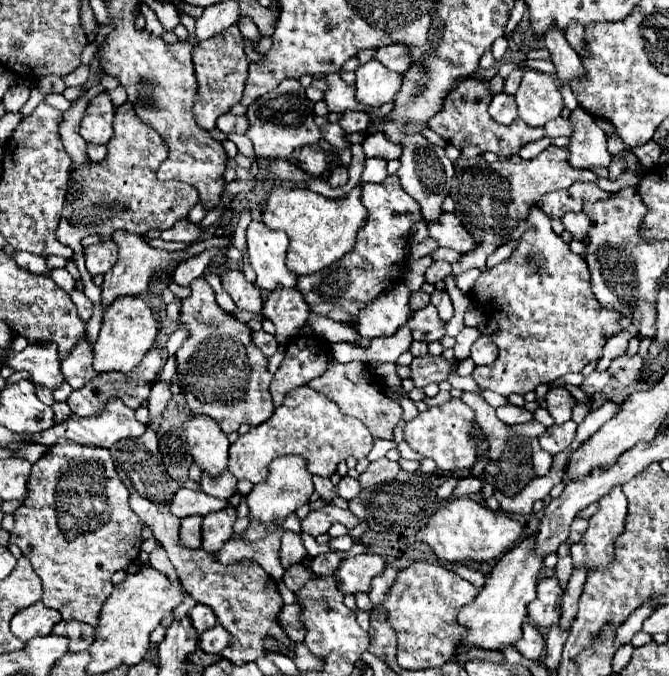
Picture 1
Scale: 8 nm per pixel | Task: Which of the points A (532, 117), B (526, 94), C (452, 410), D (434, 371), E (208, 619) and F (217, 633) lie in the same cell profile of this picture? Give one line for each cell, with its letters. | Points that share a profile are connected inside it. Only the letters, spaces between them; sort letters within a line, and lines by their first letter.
A B
C
D
E
F

